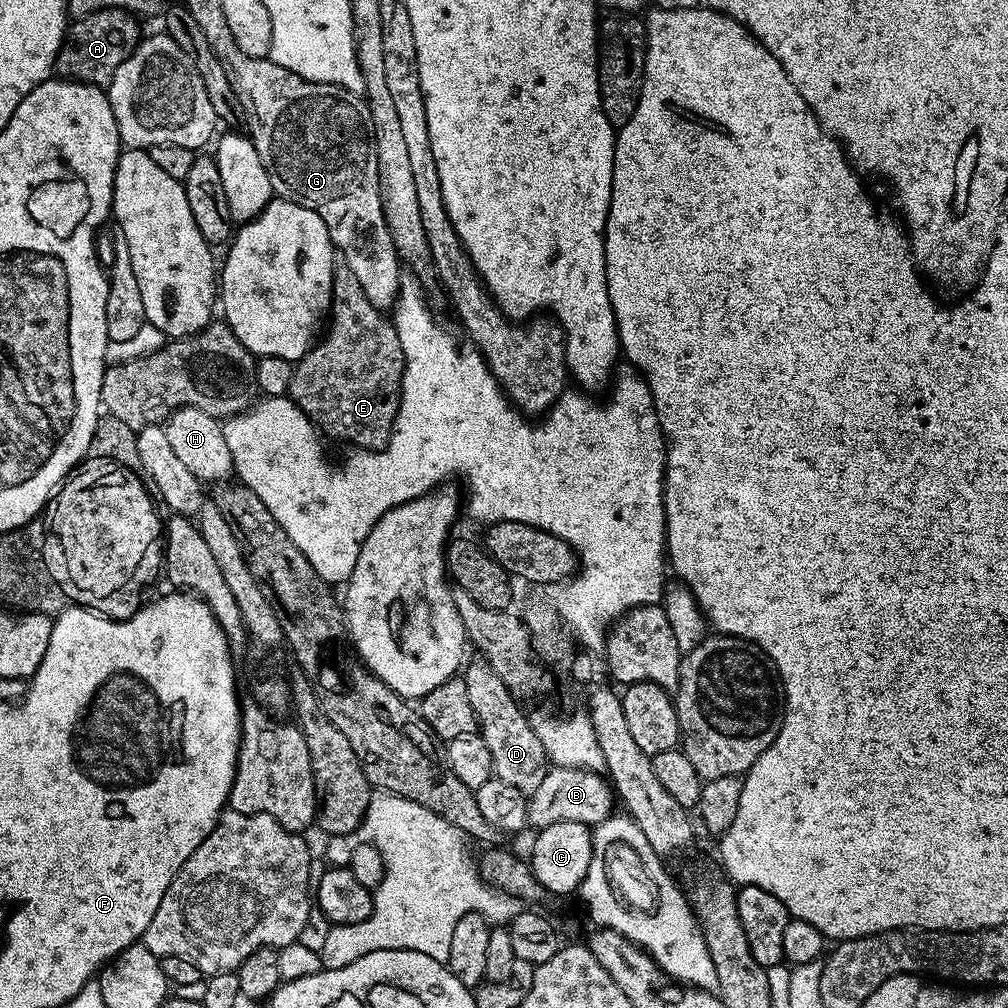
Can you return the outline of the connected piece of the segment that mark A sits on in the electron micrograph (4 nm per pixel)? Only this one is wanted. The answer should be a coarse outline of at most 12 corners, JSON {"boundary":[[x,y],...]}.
{"boundary":[[123,8],[73,19],[55,71],[107,86],[142,39]]}

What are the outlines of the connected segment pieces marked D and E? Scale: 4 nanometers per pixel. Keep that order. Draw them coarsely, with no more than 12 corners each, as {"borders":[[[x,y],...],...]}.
{"borders":[[[489,664],[462,672],[495,779],[531,794],[549,770],[529,713]],[[343,262],[292,369],[325,437],[379,450],[404,373],[395,323]]]}

